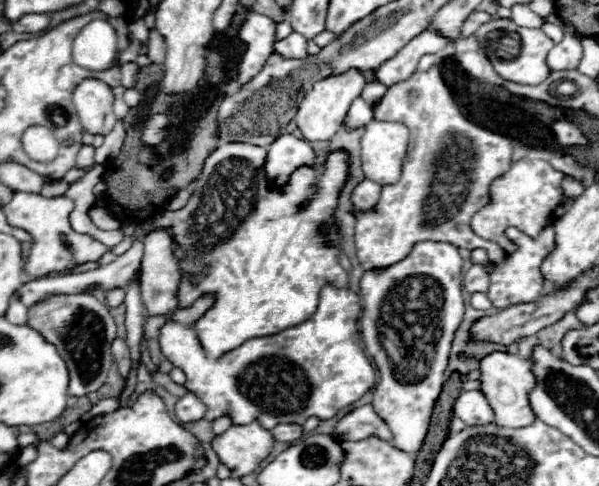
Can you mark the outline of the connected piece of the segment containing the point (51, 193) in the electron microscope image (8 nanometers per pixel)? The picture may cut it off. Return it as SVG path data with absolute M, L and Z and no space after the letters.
M58 179L58 181L46 181L40 189L40 195L44 197L60 197L64 191L68 189L68 183L64 179Z

